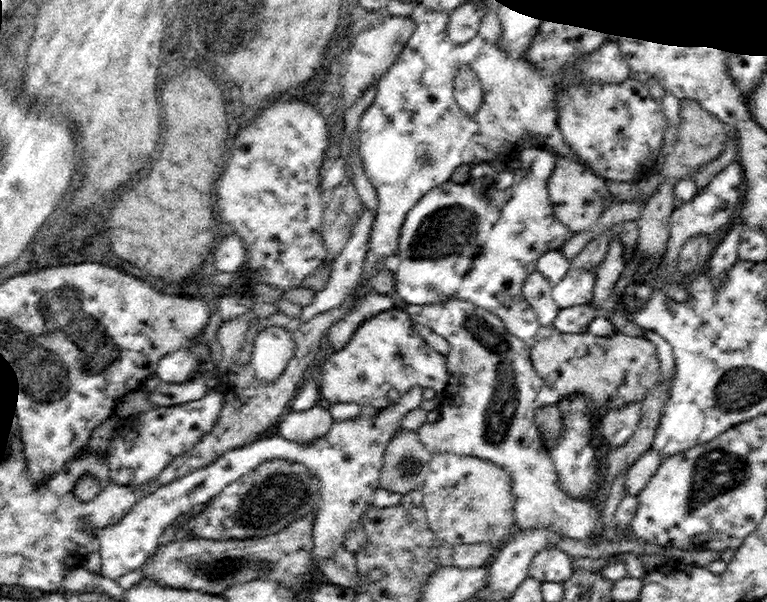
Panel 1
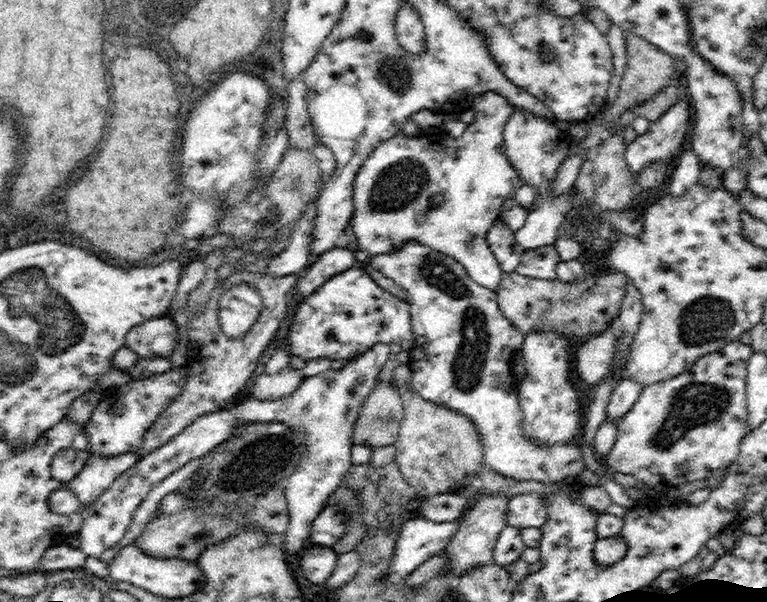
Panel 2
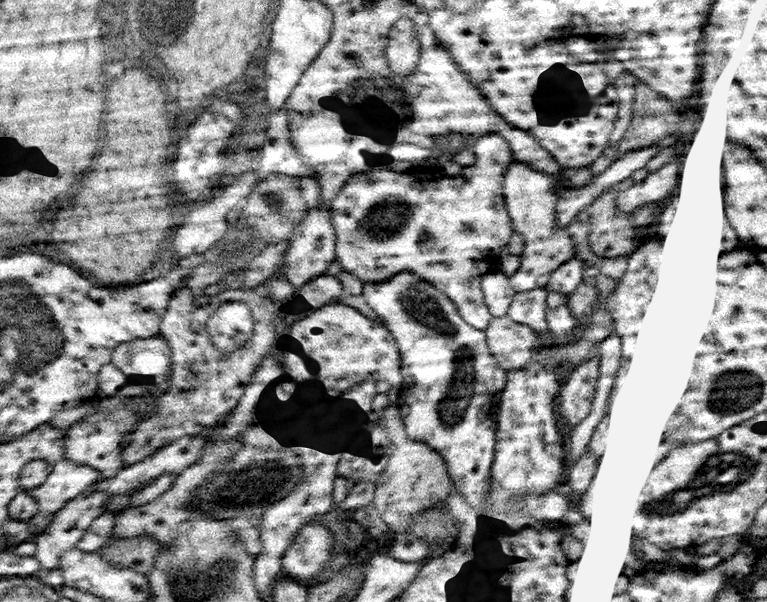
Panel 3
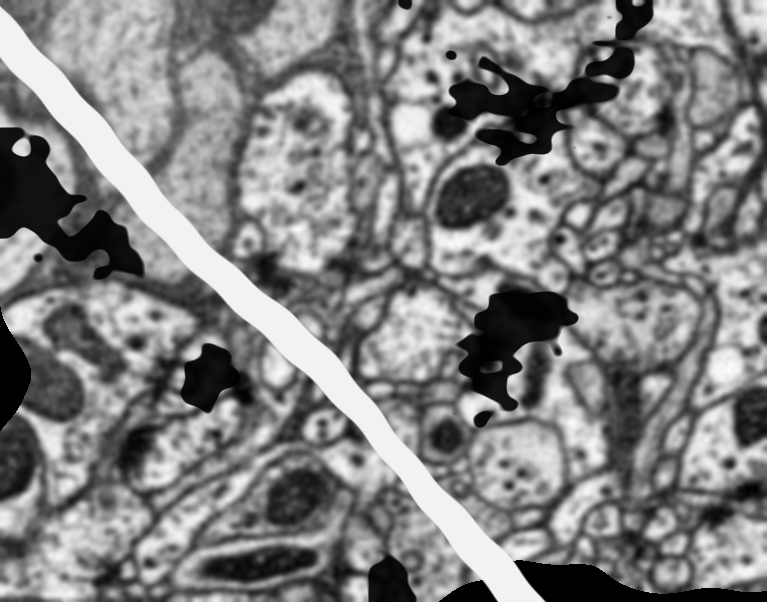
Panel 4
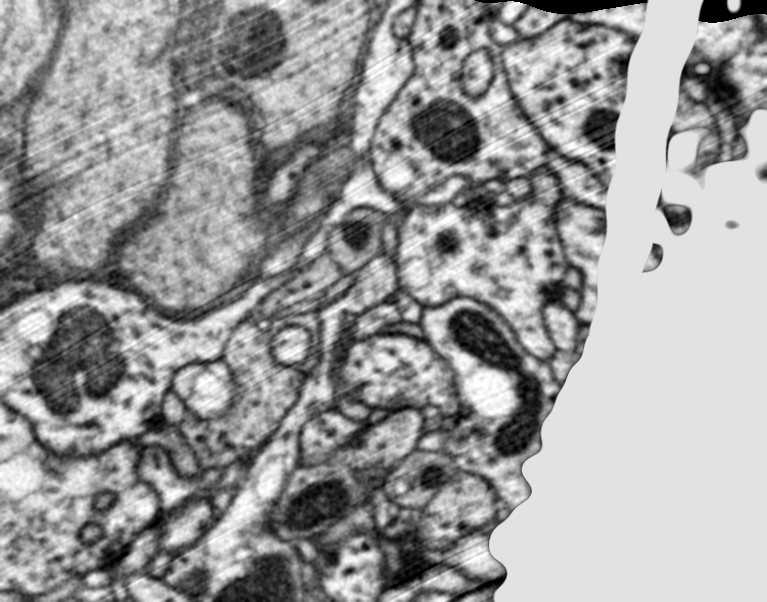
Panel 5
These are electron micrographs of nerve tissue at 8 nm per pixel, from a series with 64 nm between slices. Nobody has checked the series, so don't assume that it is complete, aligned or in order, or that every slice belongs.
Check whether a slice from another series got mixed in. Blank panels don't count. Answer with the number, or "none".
none

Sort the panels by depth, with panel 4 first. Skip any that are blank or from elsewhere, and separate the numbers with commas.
4, 1, 2, 3, 5

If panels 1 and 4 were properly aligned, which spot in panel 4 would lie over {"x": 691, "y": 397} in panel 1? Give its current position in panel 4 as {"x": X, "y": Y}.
{"x": 732, "y": 339}

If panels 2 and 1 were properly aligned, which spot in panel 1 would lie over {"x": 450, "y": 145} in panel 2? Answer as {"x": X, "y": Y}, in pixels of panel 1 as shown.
{"x": 497, "y": 196}

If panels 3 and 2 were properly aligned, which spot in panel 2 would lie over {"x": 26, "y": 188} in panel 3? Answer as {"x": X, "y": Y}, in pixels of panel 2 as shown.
{"x": 37, "y": 178}

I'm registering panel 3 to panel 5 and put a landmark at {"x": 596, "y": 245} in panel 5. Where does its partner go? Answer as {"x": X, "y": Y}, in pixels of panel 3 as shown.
{"x": 538, "y": 214}

